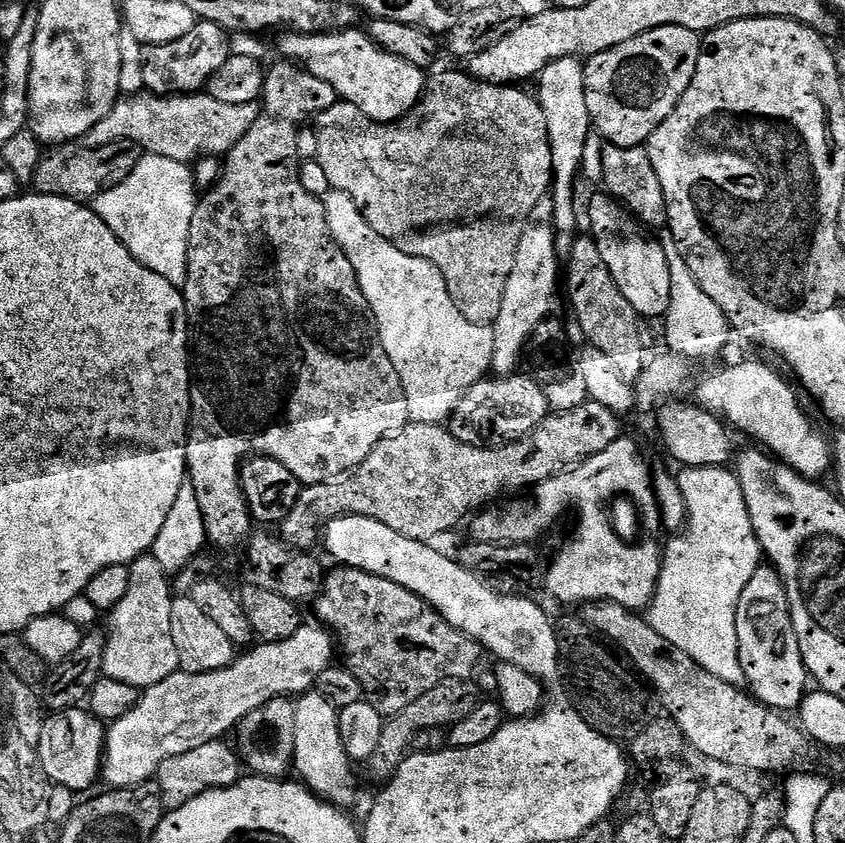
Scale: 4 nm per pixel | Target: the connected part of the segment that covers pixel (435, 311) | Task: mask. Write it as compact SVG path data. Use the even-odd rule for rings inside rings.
M333 190L323 197L323 202L324 209L326 210L326 222L330 226L330 234L336 239L338 246L342 246L346 258L350 258L350 266L354 266L354 274L358 278L358 286L362 290L362 294L372 311L372 316L376 320L376 329L380 331L382 346L386 350L390 362L394 362L394 370L398 370L398 378L402 382L404 393L406 394L409 417L418 424L444 424L448 417L452 415L452 411L458 406L458 402L466 394L466 390L470 390L470 386L474 384L481 383L485 379L484 375L489 375L494 356L494 334L491 327L487 324L470 322L462 315L458 310L458 306L454 306L454 298L450 298L448 287L446 286L446 278L442 278L440 271L430 262L426 262L422 258L414 258L410 254L398 250L398 246L386 242L386 238L382 238L382 234L378 234L378 230L370 227L366 222L366 218L362 218L362 214L358 210L354 198L350 198L350 194Z

